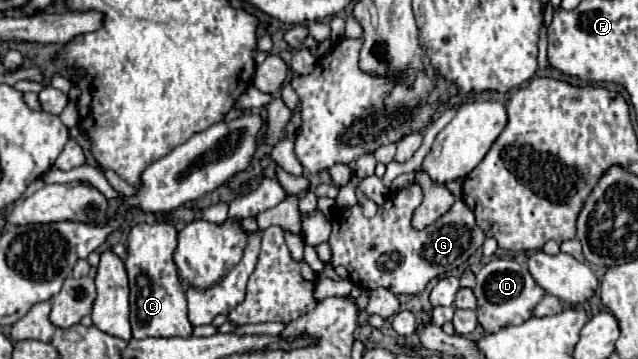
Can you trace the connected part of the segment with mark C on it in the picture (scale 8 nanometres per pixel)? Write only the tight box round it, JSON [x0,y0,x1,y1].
[124,222,192,338]

